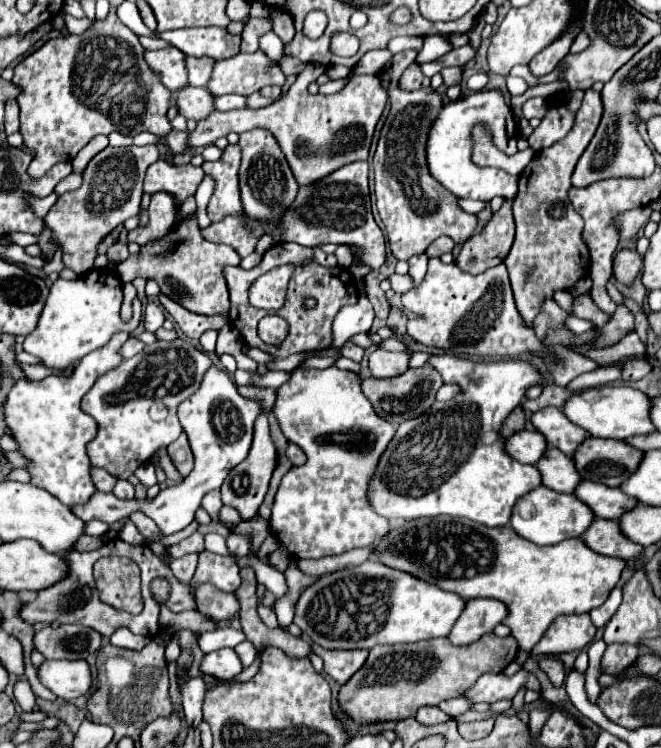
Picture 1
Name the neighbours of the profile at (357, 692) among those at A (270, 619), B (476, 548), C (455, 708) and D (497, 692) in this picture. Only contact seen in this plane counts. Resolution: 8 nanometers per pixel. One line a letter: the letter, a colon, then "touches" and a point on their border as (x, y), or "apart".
A: apart
B: touches (515, 639)
C: touches (448, 698)
D: touches (477, 678)

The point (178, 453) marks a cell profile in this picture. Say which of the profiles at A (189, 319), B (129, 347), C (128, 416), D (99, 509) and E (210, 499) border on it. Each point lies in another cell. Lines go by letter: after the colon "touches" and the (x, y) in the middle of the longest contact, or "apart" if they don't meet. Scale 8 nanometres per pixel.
A: apart
B: apart
C: touches (174, 440)
D: touches (189, 444)
E: apart

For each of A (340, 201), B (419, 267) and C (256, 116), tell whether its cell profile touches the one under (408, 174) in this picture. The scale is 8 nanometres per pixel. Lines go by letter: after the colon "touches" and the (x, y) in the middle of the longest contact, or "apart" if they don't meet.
A: touches (386, 243)
B: touches (414, 255)
C: touches (383, 87)

